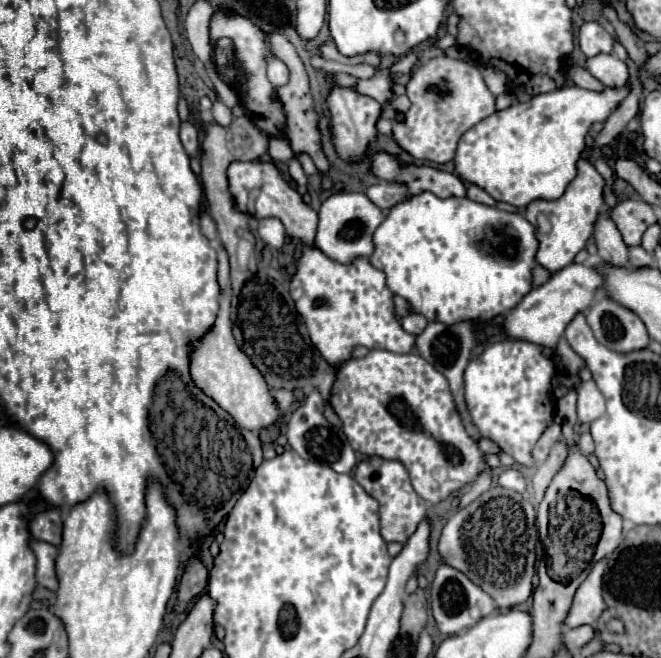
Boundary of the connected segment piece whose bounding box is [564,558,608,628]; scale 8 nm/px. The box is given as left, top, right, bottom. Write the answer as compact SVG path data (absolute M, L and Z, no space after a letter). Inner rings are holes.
M608 558L596 562L588 574L588 578L580 584L580 588L576 590L572 608L566 616L566 626L576 628L582 624L596 624L596 620L600 618L600 614L604 612L606 604L602 598L602 578L604 578L604 564L608 562Z

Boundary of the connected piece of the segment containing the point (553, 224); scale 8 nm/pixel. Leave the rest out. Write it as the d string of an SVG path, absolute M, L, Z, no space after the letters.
M580 158L576 166L578 166L576 178L568 184L566 192L558 200L534 200L526 206L526 214L524 214L526 220L534 226L536 226L536 220L540 214L544 214L550 222L550 232L536 236L538 238L536 262L542 268L546 268L550 274L572 264L574 256L586 248L586 242L594 234L596 220L604 208L604 188L606 188L604 178L598 174L598 170L586 158Z

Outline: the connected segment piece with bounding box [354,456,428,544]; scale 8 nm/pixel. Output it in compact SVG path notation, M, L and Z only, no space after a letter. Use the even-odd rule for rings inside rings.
M372 456L372 458L362 460L356 466L354 478L380 504L380 534L382 534L382 538L386 542L404 544L412 536L418 522L426 516L426 510L428 510L428 502L422 500L416 494L416 490L412 488L410 476L408 476L408 470L404 468L404 464Z

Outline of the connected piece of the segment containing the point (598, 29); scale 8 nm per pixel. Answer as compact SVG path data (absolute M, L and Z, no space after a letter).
M584 22L578 30L578 42L586 58L614 52L614 38L598 22Z

